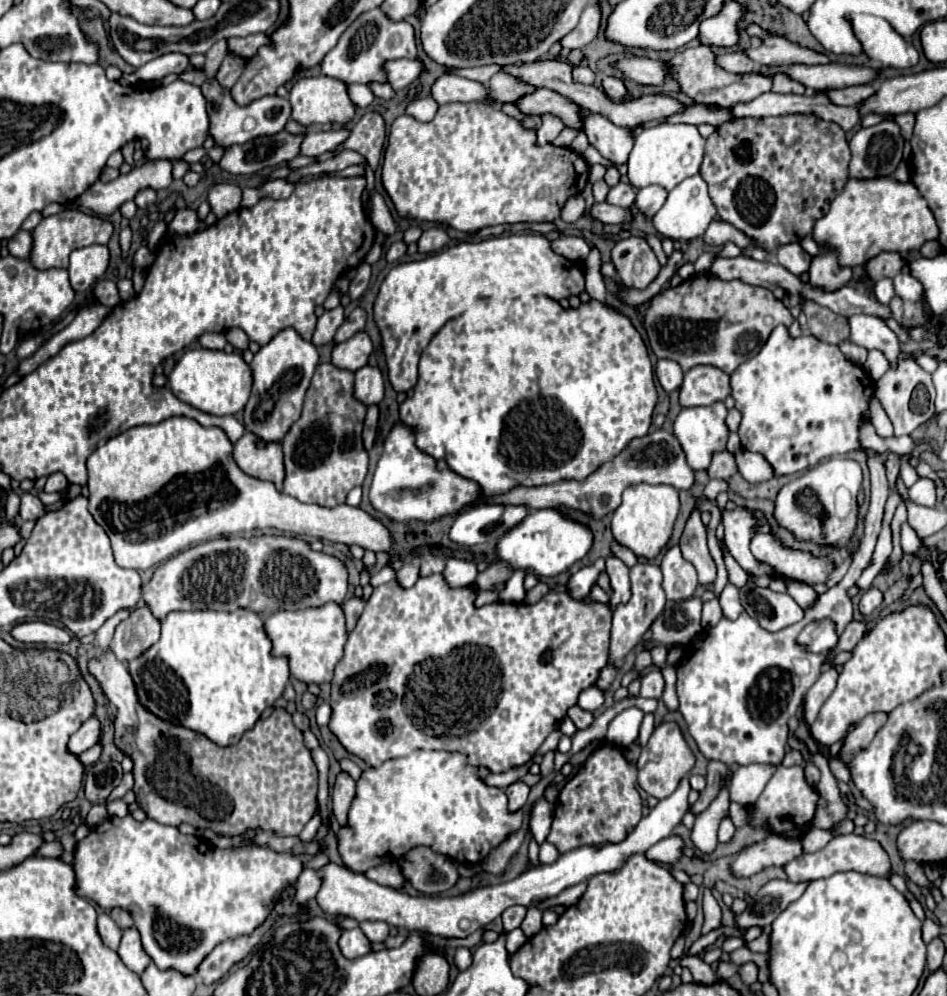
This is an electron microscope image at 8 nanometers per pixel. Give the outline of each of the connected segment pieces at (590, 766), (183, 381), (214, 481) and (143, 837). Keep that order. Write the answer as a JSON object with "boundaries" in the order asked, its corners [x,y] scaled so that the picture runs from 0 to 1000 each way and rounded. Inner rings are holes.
{"boundaries":[[[[638,747],[619,763],[617,771],[593,791],[589,805],[587,805],[585,825],[583,825],[579,845],[585,847],[591,857],[602,855],[610,849],[619,849],[619,847],[655,845],[655,843],[659,843],[663,833],[667,833],[674,827],[676,821],[678,821],[678,803],[676,803],[676,797],[672,793],[672,769],[663,767],[657,751]]],[[[218,349],[194,353],[194,357],[184,365],[177,378],[177,384],[186,400],[226,418],[239,418],[239,416],[253,414],[266,392],[264,367],[256,361],[251,353],[241,355],[241,353],[218,351]]],[[[182,418],[161,428],[135,430],[133,434],[116,440],[110,448],[99,452],[93,460],[93,512],[116,538],[122,566],[129,570],[154,572],[205,546],[262,534],[268,530],[294,530],[317,538],[361,544],[367,548],[378,546],[393,554],[414,554],[414,544],[408,528],[384,512],[372,510],[367,506],[340,510],[334,506],[315,504],[313,500],[294,494],[289,486],[258,476],[249,468],[247,460],[243,460],[243,454],[245,444],[234,430],[215,430],[207,422],[194,418]]],[[[338,749],[328,753],[328,757],[336,773],[335,802],[340,827],[321,855],[289,855],[285,851],[226,851],[213,845],[209,839],[190,837],[188,831],[167,827],[158,821],[146,825],[137,817],[131,821],[116,819],[110,827],[97,831],[95,837],[78,851],[78,894],[82,900],[103,908],[112,916],[116,916],[116,912],[133,912],[148,936],[152,956],[167,972],[186,972],[192,978],[207,978],[209,968],[228,948],[264,938],[277,930],[287,916],[291,898],[298,896],[302,888],[310,890],[315,886],[315,880],[321,873],[319,861],[329,861],[334,855],[344,851],[338,841],[342,841],[348,831],[348,813],[345,809],[347,762]]]]}

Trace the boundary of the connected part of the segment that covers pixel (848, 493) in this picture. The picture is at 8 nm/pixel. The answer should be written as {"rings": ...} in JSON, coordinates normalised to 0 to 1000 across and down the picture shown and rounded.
{"rings":[[[879,460],[834,482],[819,498],[817,518],[824,528],[832,530],[847,542],[860,542],[864,546],[891,546],[893,542],[900,540],[900,532],[904,528],[904,498],[908,488],[910,488],[908,466],[900,460]]]}

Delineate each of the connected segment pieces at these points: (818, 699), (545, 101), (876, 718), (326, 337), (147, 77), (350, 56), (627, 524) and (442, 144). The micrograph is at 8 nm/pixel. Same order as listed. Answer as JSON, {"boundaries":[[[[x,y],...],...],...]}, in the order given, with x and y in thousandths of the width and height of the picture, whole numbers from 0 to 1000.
{"boundaries":[[[[874,671],[870,677],[866,677],[866,681],[853,691],[851,699],[849,699],[849,725],[857,727],[868,711],[868,707],[872,705],[872,701],[881,695],[883,691],[883,681],[885,675],[881,671]]],[[[568,88],[564,94],[558,94],[547,100],[547,108],[555,114],[583,114],[589,116],[600,129],[615,131],[617,114],[615,108],[604,102],[602,98],[581,90],[581,88]]],[[[921,715],[919,719],[912,719],[910,725],[904,727],[902,735],[898,735],[893,741],[891,741],[891,747],[889,747],[889,753],[887,753],[887,763],[898,763],[900,755],[910,751],[910,749],[917,749],[923,741],[923,737],[933,729],[936,725],[936,717],[933,715]]],[[[361,307],[342,313],[342,315],[336,319],[336,327],[334,327],[334,333],[332,333],[332,337],[329,337],[329,345],[332,345],[332,347],[340,347],[340,345],[351,343],[353,333],[357,331],[357,327],[359,327],[361,323],[363,323],[363,311],[361,311]]],[[[175,54],[175,56],[167,56],[158,62],[154,62],[141,74],[131,74],[127,78],[127,82],[133,84],[133,86],[144,84],[144,80],[163,82],[163,80],[171,80],[173,76],[177,76],[182,72],[190,74],[194,70],[199,70],[199,56],[194,56],[194,54]]],[[[401,8],[389,10],[378,16],[359,36],[357,44],[342,56],[340,74],[348,78],[357,78],[361,82],[378,82],[378,84],[408,84],[410,76],[405,64],[412,60],[422,60],[429,56],[439,56],[439,34],[437,26],[427,20],[412,20]]],[[[672,486],[663,488],[657,494],[657,504],[646,516],[646,536],[648,540],[665,550],[669,556],[676,560],[693,560],[703,546],[707,544],[712,522],[718,512],[718,502],[716,502],[716,492],[703,486]]],[[[475,102],[465,106],[460,118],[456,122],[441,122],[435,116],[422,116],[416,120],[412,137],[410,137],[410,149],[408,149],[408,157],[405,157],[405,167],[403,167],[403,185],[408,189],[408,193],[412,195],[418,211],[422,217],[433,217],[446,223],[460,223],[460,225],[471,225],[479,231],[488,231],[488,233],[503,233],[515,227],[528,227],[528,225],[547,225],[547,223],[579,223],[579,221],[587,221],[591,219],[591,211],[596,207],[596,203],[615,193],[617,185],[621,183],[621,165],[617,163],[617,159],[608,153],[604,153],[602,149],[591,149],[591,147],[568,147],[566,145],[566,133],[564,131],[555,131],[551,129],[551,124],[539,116],[534,116],[532,112],[528,112],[526,108],[517,106],[517,104],[505,104],[505,102]]]]}

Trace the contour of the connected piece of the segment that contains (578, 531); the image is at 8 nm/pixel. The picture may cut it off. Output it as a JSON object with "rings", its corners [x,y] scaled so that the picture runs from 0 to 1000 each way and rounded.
{"rings":[[[570,510],[560,512],[555,522],[547,524],[543,530],[536,530],[524,542],[522,564],[534,566],[541,574],[551,572],[553,576],[564,576],[572,580],[585,580],[600,570],[604,570],[610,562],[615,562],[625,550],[627,536],[621,526],[602,522],[589,510]]]}

